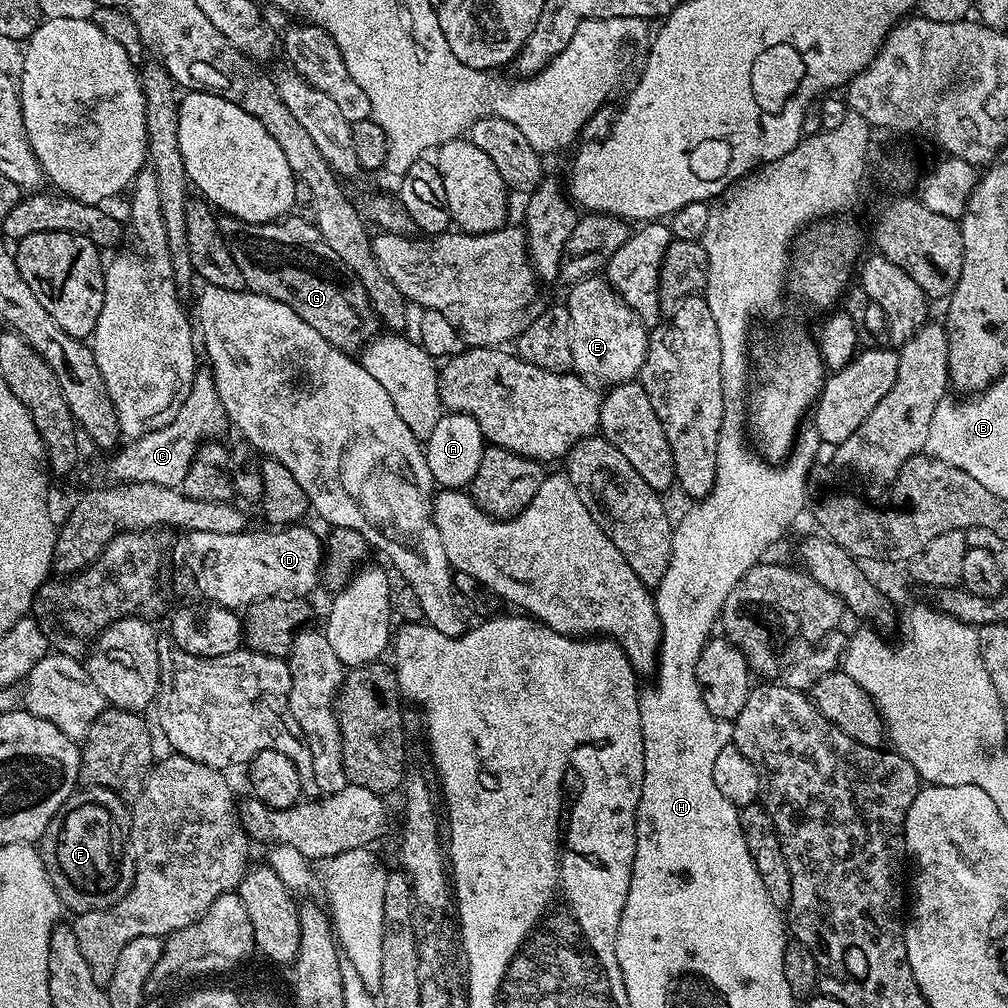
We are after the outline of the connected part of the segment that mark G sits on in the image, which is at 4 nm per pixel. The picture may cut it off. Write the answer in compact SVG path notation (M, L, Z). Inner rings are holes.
M224 214L219 217L220 232L224 236L238 270L242 270L244 287L249 292L257 292L266 298L274 298L278 302L286 302L302 322L310 322L326 342L330 342L335 348L341 348L343 352L355 353L361 347L360 340L360 316L369 315L370 305L362 282L341 262L326 246L322 234L316 229L311 219L292 214L287 218L271 220L265 224L251 224L245 220L239 220L233 216Z

